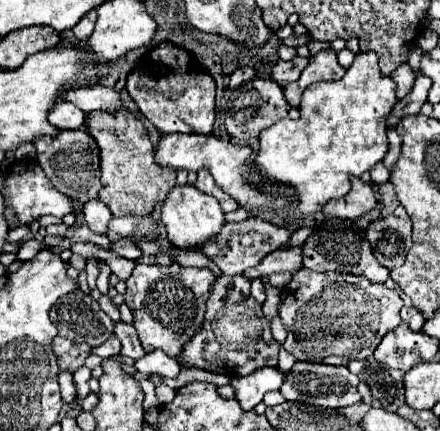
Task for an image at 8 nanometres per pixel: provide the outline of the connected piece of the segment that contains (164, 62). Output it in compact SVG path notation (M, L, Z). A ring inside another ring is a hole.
M163 41L151 49L141 63L141 69L133 69L127 75L127 91L131 99L139 105L141 113L157 127L159 133L201 133L209 135L215 121L215 81L203 69L199 69L193 57L169 43ZM153 69L159 69L153 73ZM165 69L165 71L161 71Z

